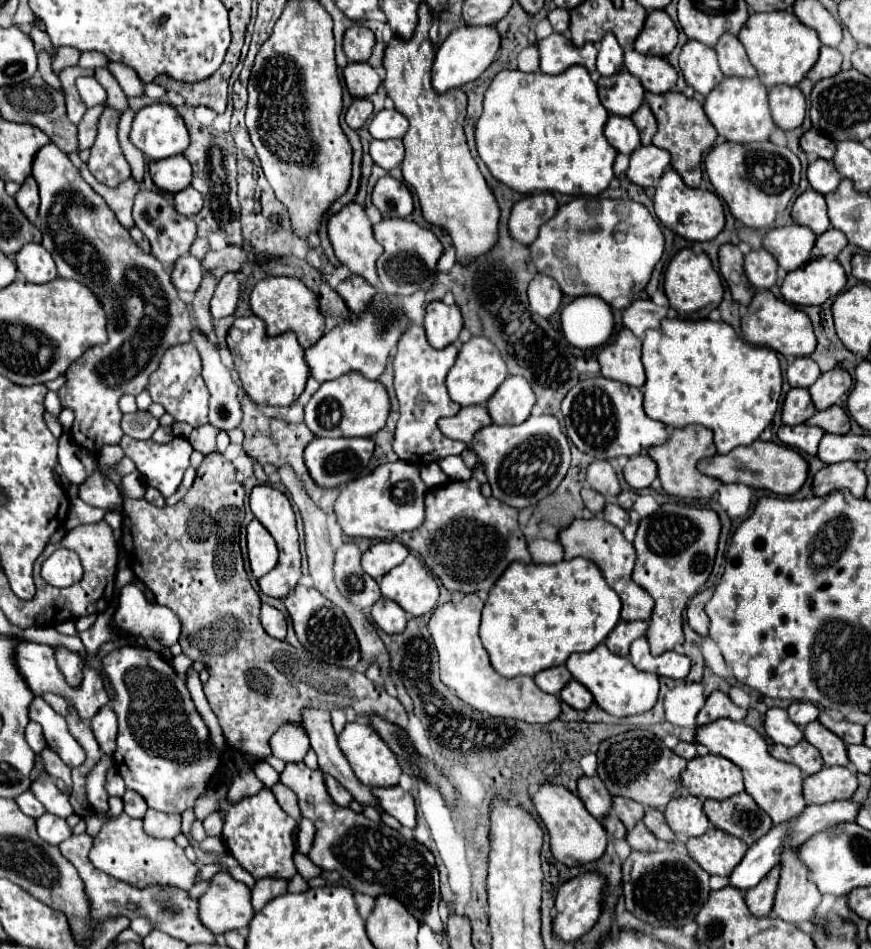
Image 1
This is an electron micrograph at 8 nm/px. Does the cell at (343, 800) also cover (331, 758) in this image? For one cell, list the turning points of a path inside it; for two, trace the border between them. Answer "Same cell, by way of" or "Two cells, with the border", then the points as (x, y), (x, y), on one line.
Two cells, with the border (324, 774), (331, 775), (343, 787), (346, 787), (347, 791), (353, 796), (353, 800)

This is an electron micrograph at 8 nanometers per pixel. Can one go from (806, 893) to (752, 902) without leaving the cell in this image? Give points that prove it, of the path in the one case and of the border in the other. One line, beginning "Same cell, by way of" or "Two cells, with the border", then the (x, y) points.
Two cells, with the border (773, 915), (772, 906), (775, 902), (775, 895), (780, 881), (780, 866)

